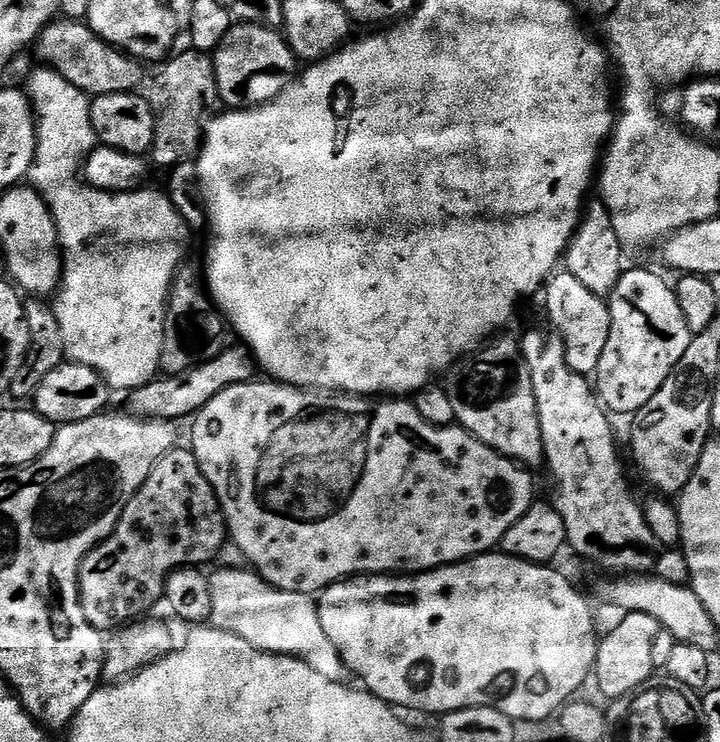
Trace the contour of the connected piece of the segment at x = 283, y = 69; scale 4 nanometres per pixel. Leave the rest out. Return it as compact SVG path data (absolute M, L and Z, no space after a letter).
M233 23L230 34L222 38L222 42L214 53L216 65L216 95L219 103L228 110L242 108L259 108L262 104L268 104L275 96L281 96L290 83L290 78L298 72L298 61L292 53L292 48L287 40L277 29L267 28L261 24Z

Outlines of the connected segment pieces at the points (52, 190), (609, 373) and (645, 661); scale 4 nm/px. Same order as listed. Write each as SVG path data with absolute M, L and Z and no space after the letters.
M47 66L37 69L26 87L32 111L36 113L36 157L27 179L48 203L60 239L64 273L60 275L60 286L54 296L54 315L62 330L64 354L73 364L93 368L109 388L128 394L133 388L141 388L157 379L161 371L168 291L172 288L172 279L182 267L180 259L188 248L190 225L178 210L174 210L170 198L163 191L102 192L82 183L84 161L98 147L90 118L92 100L78 90L78 86L66 82L62 74Z
M629 267L618 282L608 300L610 310L610 338L606 338L606 350L602 350L602 362L598 362L594 373L594 391L601 404L609 413L621 412L631 417L642 410L658 390L662 390L662 382L670 378L674 366L682 362L682 354L686 354L686 346L690 346L694 333L686 326L686 314L682 314L682 306L678 306L676 289L667 284L656 272L647 272L644 268Z
M626 612L625 618L615 631L610 634L599 637L596 645L596 666L594 669L594 684L600 687L600 692L604 696L609 696L612 702L621 698L631 696L632 691L636 688L642 688L646 681L651 680L657 671L653 663L653 645L654 638L657 637L660 630L660 623L650 614L642 614L641 612Z

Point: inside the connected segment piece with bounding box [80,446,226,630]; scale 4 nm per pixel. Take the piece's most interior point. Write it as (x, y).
(175, 520)

